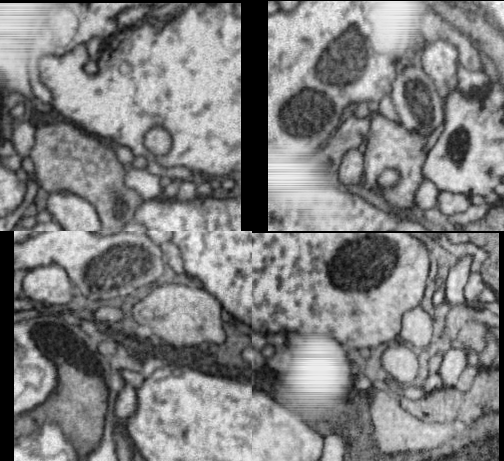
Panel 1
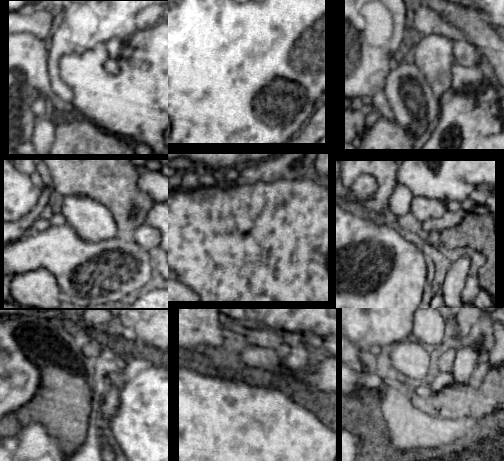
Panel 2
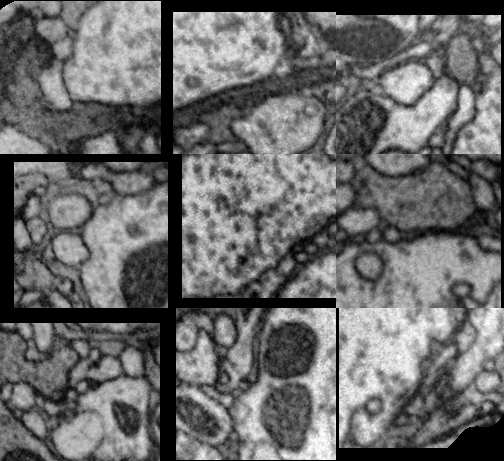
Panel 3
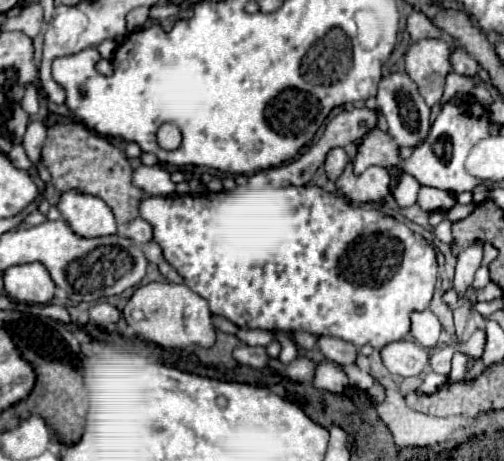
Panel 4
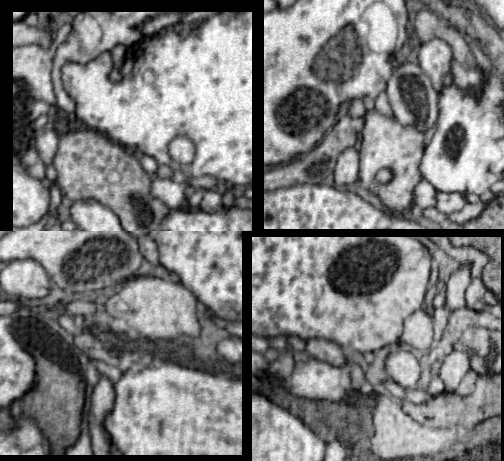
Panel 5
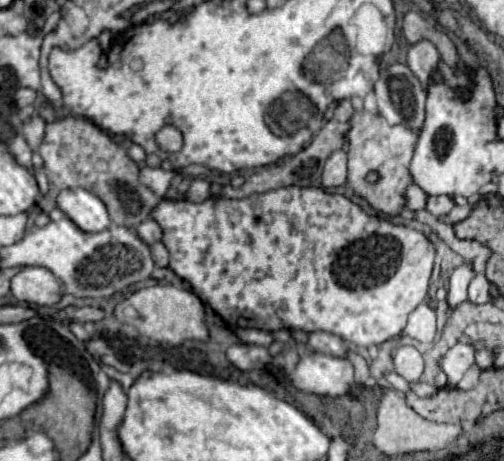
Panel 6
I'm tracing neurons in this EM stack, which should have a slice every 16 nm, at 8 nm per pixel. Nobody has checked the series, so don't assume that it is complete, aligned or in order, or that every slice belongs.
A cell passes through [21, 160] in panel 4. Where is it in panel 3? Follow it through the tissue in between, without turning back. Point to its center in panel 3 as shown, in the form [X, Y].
[489, 170]

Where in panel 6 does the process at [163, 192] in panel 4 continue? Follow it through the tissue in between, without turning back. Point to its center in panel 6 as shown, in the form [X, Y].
[158, 180]

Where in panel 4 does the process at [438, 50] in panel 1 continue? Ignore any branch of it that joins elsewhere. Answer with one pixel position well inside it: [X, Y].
[427, 63]

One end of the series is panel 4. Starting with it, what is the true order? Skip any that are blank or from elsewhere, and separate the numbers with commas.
4, 3, 2, 1, 5, 6

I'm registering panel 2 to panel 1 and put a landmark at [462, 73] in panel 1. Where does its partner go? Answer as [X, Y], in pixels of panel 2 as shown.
[456, 68]

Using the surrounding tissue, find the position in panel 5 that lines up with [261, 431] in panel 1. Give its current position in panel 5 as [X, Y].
[263, 435]

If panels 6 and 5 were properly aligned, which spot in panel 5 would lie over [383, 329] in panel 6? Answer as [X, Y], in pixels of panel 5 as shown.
[379, 335]

